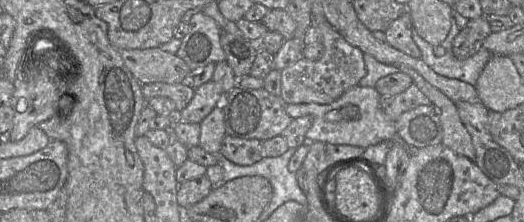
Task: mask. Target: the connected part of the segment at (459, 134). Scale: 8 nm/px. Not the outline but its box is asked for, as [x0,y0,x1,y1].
[392,65,475,160]

